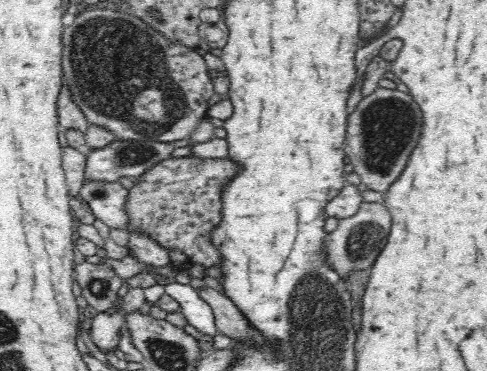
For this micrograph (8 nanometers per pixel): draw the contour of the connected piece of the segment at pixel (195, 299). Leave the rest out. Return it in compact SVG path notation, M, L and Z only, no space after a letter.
M176 280L162 285L164 292L180 305L179 311L184 314L188 325L208 336L214 337L220 333L211 307L203 302L191 285L177 283Z

